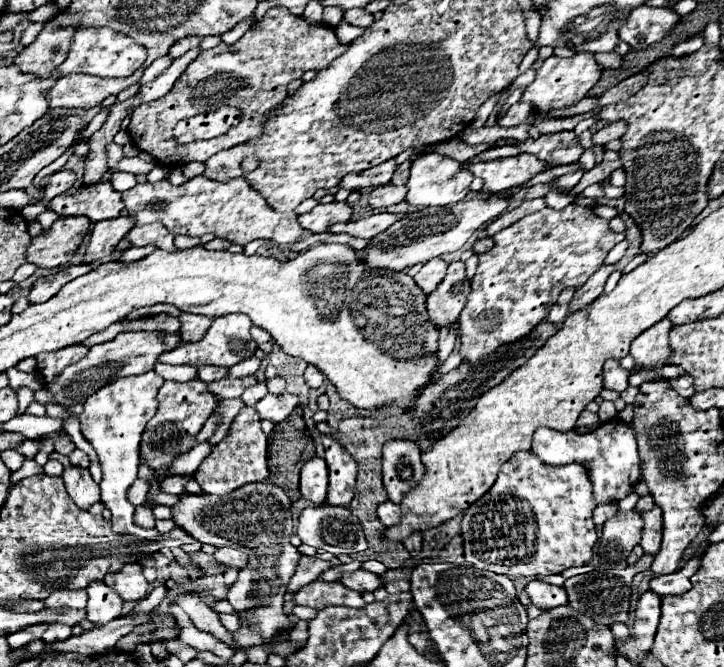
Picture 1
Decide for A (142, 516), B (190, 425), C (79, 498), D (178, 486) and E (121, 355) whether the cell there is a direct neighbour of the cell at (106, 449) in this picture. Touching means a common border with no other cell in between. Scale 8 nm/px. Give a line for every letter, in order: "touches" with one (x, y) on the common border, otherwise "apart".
A: touches (139, 525)
B: touches (149, 421)
C: touches (99, 492)
D: apart
E: touches (115, 381)

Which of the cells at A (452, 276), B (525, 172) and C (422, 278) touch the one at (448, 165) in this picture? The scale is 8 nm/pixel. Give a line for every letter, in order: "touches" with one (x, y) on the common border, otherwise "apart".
A: apart
B: touches (468, 171)
C: apart

